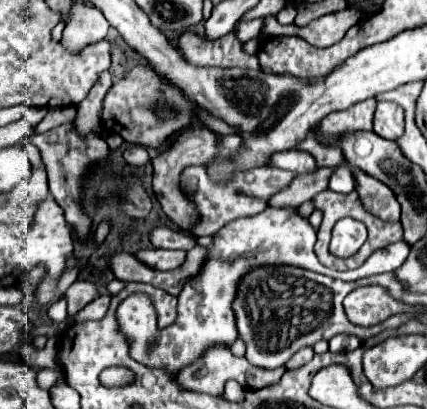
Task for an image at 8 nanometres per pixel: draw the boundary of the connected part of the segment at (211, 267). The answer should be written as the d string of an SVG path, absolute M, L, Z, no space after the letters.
M266 207L266 211L254 215L254 217L240 217L230 223L226 223L214 237L212 245L208 249L208 255L204 259L204 265L198 275L188 279L178 295L178 317L176 321L166 327L166 329L154 329L146 331L146 325L138 325L138 315L134 321L134 315L122 323L120 331L128 343L130 349L136 345L144 347L144 343L156 333L158 337L158 347L150 353L150 357L140 357L140 363L148 367L160 367L170 371L172 375L178 375L182 369L186 369L190 363L198 361L206 349L222 345L222 347L232 347L232 343L238 339L238 329L236 329L236 317L232 311L232 301L238 293L238 283L240 279L252 269L260 265L292 265L300 269L308 269L314 273L324 273L332 277L340 277L342 281L356 281L368 275L376 273L386 273L398 269L408 253L410 245L404 241L392 243L384 249L374 251L364 265L352 271L344 271L336 275L336 271L324 267L316 253L314 253L314 243L316 243L316 229L308 223L308 219L298 215L298 209L294 207Z

